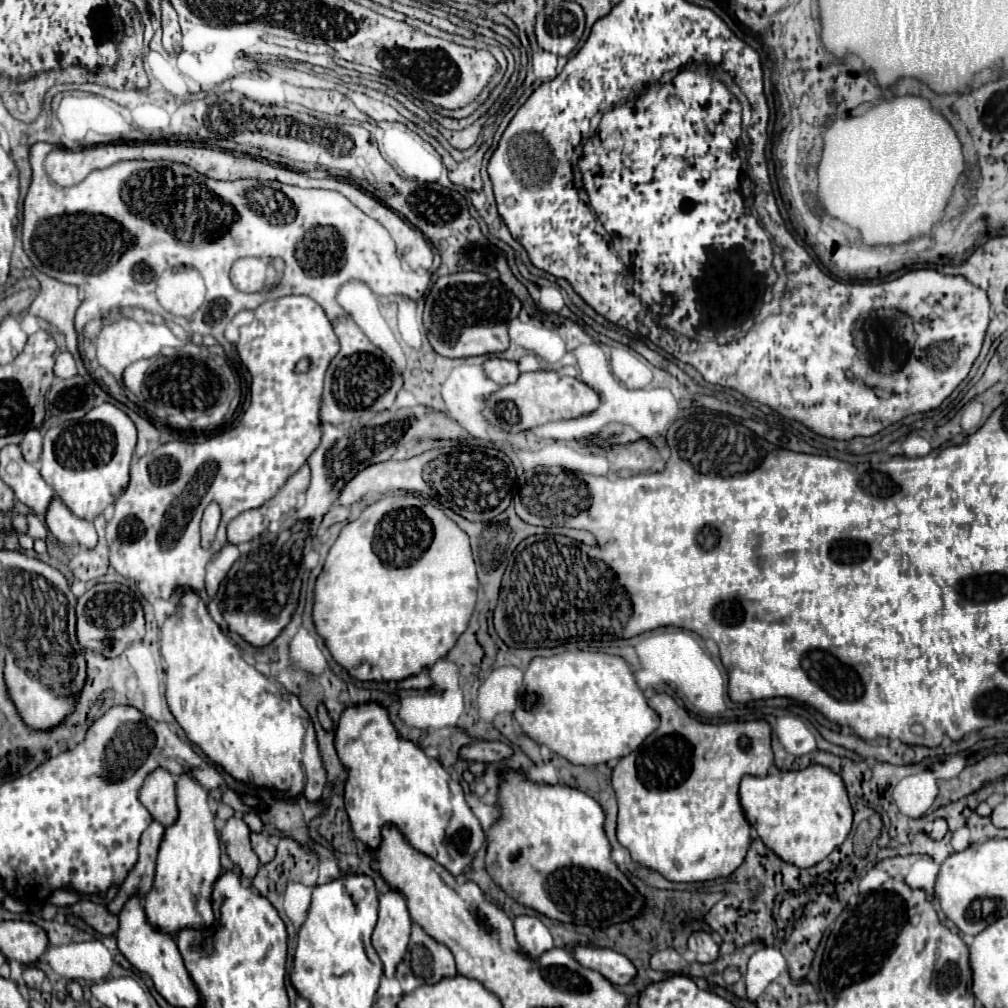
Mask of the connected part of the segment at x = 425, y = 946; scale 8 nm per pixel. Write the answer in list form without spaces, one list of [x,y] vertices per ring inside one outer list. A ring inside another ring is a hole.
[[[412,925],[412,939],[408,945],[408,955],[400,963],[396,979],[400,981],[404,993],[418,989],[420,985],[432,985],[440,981],[440,971],[456,971],[454,957],[450,949],[434,941],[420,925]]]

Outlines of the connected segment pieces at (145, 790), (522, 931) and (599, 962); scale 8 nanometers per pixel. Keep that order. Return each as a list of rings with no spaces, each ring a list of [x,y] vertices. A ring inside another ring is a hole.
[[[166,769],[152,771],[152,775],[148,775],[140,791],[140,803],[164,827],[174,825],[178,819],[176,779]]]
[[[520,915],[514,919],[514,929],[520,949],[532,959],[538,959],[544,951],[550,951],[554,947],[548,927],[538,917]]]
[[[576,947],[574,959],[588,969],[598,971],[614,985],[628,985],[636,977],[636,967],[632,961],[612,949],[598,949],[598,947]]]

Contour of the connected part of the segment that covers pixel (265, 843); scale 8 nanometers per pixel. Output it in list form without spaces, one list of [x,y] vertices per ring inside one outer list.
[[[252,833],[250,835],[250,841],[252,841],[252,849],[254,853],[258,855],[260,863],[270,863],[276,855],[276,847],[262,835],[262,833]]]

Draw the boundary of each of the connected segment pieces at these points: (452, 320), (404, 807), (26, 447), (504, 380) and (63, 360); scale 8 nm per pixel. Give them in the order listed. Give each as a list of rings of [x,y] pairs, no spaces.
[[[476,271],[440,275],[432,285],[426,307],[424,327],[434,351],[442,357],[474,357],[508,349],[508,323],[518,317],[518,297],[500,281]]]
[[[376,703],[348,707],[340,717],[336,741],[340,761],[344,763],[344,767],[348,767],[344,803],[354,839],[358,839],[366,851],[376,851],[382,843],[380,831],[384,825],[390,823],[398,827],[398,831],[416,851],[432,857],[454,877],[462,875],[464,869],[474,861],[474,853],[480,851],[484,843],[484,831],[478,825],[472,809],[466,805],[462,787],[458,783],[452,783],[440,761],[426,757],[424,751],[412,741],[400,739],[392,721],[388,719],[388,711]]]
[[[38,429],[28,431],[26,437],[22,439],[20,447],[22,447],[22,455],[24,455],[24,459],[30,461],[30,463],[36,463],[38,457],[40,457],[40,453],[42,453],[42,435],[38,433]]]
[[[498,357],[486,359],[482,367],[484,367],[484,373],[488,375],[488,379],[492,379],[498,385],[514,383],[520,375],[518,365],[514,361],[506,361],[506,359],[498,359]]]
[[[66,351],[66,353],[60,353],[60,355],[56,357],[54,373],[56,373],[56,377],[60,377],[60,379],[70,379],[70,377],[78,375],[76,361],[74,361],[74,357],[72,357],[68,351]]]

